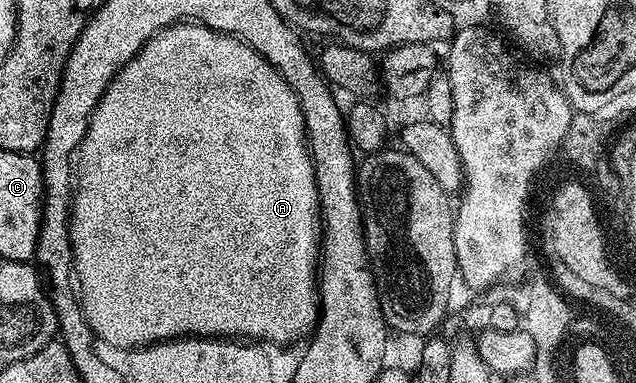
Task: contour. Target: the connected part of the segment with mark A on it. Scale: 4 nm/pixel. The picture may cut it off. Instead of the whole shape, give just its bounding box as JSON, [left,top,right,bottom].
[68,22,322,350]

